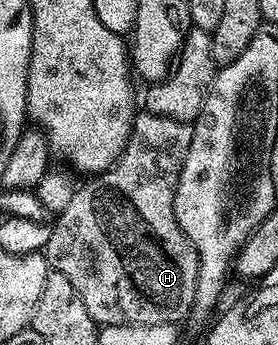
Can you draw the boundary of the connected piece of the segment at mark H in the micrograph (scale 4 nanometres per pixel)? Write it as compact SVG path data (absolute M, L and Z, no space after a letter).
M138 111L132 119L129 137L118 160L105 172L90 175L86 179L89 180L86 184L78 183L71 194L71 202L67 204L62 212L56 213L54 220L57 221L52 221L49 237L43 249L45 261L49 264L52 271L63 274L63 278L67 278L67 282L71 282L71 286L75 286L75 294L79 294L79 298L83 298L83 306L87 306L87 314L91 314L91 318L99 326L129 325L131 327L147 327L158 326L164 323L180 325L185 317L188 316L190 309L198 301L197 275L199 274L199 258L197 257L195 246L189 241L187 234L183 234L183 230L175 218L177 183L181 177L183 162L187 158L187 150L191 146L192 137L192 123L184 124L175 118L167 118L154 112Z

